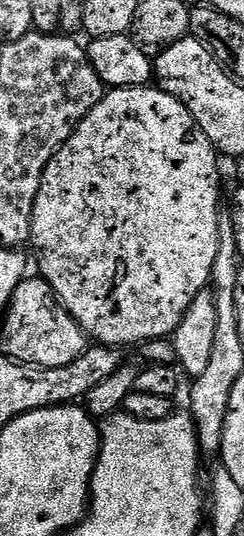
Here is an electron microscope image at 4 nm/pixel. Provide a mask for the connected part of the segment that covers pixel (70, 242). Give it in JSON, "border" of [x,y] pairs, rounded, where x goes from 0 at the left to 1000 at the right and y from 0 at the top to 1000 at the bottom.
{"border":[[[467,162],[434,168],[426,181],[357,211],[357,218],[307,241],[307,248],[209,293],[160,345],[135,392],[135,435],[127,461],[152,466],[152,491],[168,496],[164,519],[189,521],[230,550],[238,567],[348,618],[385,642],[516,651],[541,640],[590,644],[627,632],[705,627],[750,584],[783,576],[783,562],[861,534],[873,496],[906,448],[906,319],[889,313],[898,284],[873,265],[816,241],[799,218],[717,181],[656,162]]]}

